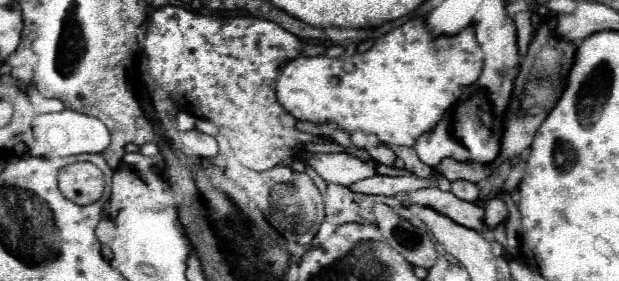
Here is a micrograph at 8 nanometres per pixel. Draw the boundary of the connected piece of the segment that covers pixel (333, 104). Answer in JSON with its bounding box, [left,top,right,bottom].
[276,18,484,146]

